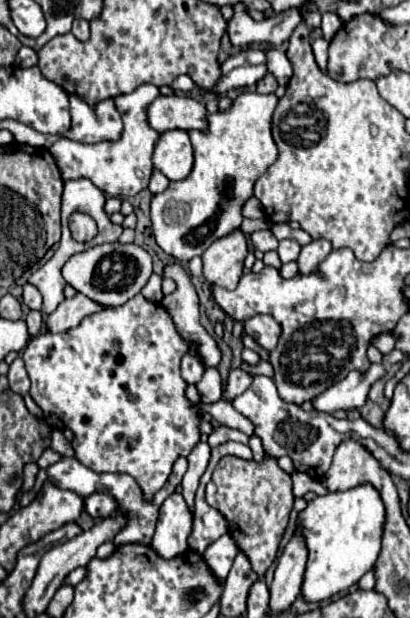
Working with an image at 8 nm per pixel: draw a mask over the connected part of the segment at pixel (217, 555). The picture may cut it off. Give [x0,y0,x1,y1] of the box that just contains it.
[203,535,239,583]

